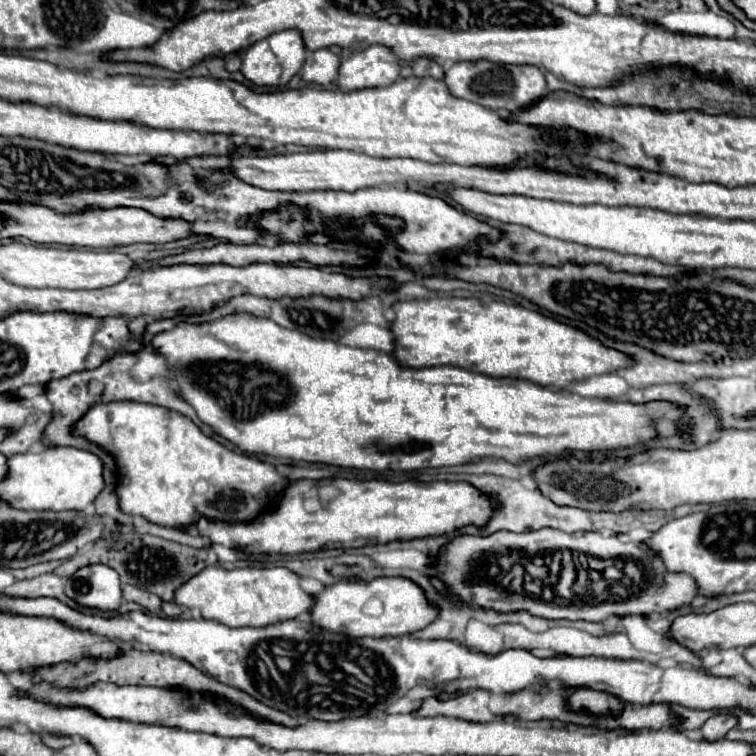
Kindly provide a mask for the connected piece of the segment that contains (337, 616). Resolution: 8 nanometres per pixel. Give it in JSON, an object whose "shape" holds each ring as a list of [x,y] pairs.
{"shape":[[[398,576],[398,578],[374,578],[370,582],[340,580],[338,584],[332,584],[324,592],[316,594],[316,604],[310,614],[312,614],[314,624],[320,626],[322,630],[328,630],[328,632],[346,634],[350,638],[390,638],[390,636],[412,634],[412,632],[426,628],[428,624],[432,624],[438,618],[440,608],[428,602],[424,590],[416,582],[412,582],[410,578]]]}

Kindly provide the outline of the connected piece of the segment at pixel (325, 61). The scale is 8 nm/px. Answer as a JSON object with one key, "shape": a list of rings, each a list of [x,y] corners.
{"shape":[[[326,48],[314,50],[314,52],[308,52],[308,58],[302,66],[300,78],[304,82],[314,82],[314,84],[328,86],[336,80],[338,66],[340,66],[340,60],[338,60],[336,54],[332,54]]]}

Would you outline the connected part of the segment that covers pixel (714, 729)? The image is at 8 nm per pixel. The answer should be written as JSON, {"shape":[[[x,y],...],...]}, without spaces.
{"shape":[[[718,712],[718,714],[714,714],[712,718],[708,718],[706,720],[706,724],[702,726],[702,734],[704,734],[704,738],[706,740],[720,740],[720,738],[724,738],[734,726],[736,726],[738,722],[736,722],[736,716],[734,714],[722,714],[722,712]]]}

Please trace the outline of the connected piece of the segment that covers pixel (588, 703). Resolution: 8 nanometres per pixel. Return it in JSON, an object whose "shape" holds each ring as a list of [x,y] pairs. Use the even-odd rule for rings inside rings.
{"shape":[[[576,688],[574,694],[570,694],[568,698],[572,710],[580,710],[586,708],[592,714],[618,714],[624,706],[622,700],[618,700],[616,696],[610,696],[606,692],[596,692],[596,690],[588,690],[588,688]]]}

